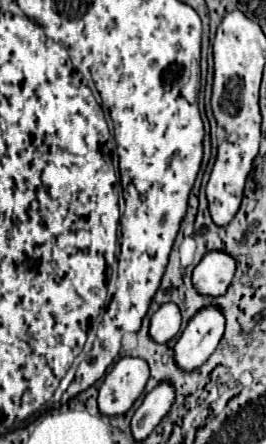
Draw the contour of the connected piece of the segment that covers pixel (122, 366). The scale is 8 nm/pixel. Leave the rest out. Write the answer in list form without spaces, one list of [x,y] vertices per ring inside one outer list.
[[[123,357],[107,373],[99,389],[99,409],[103,415],[121,415],[131,409],[149,379],[149,365],[141,357]]]

